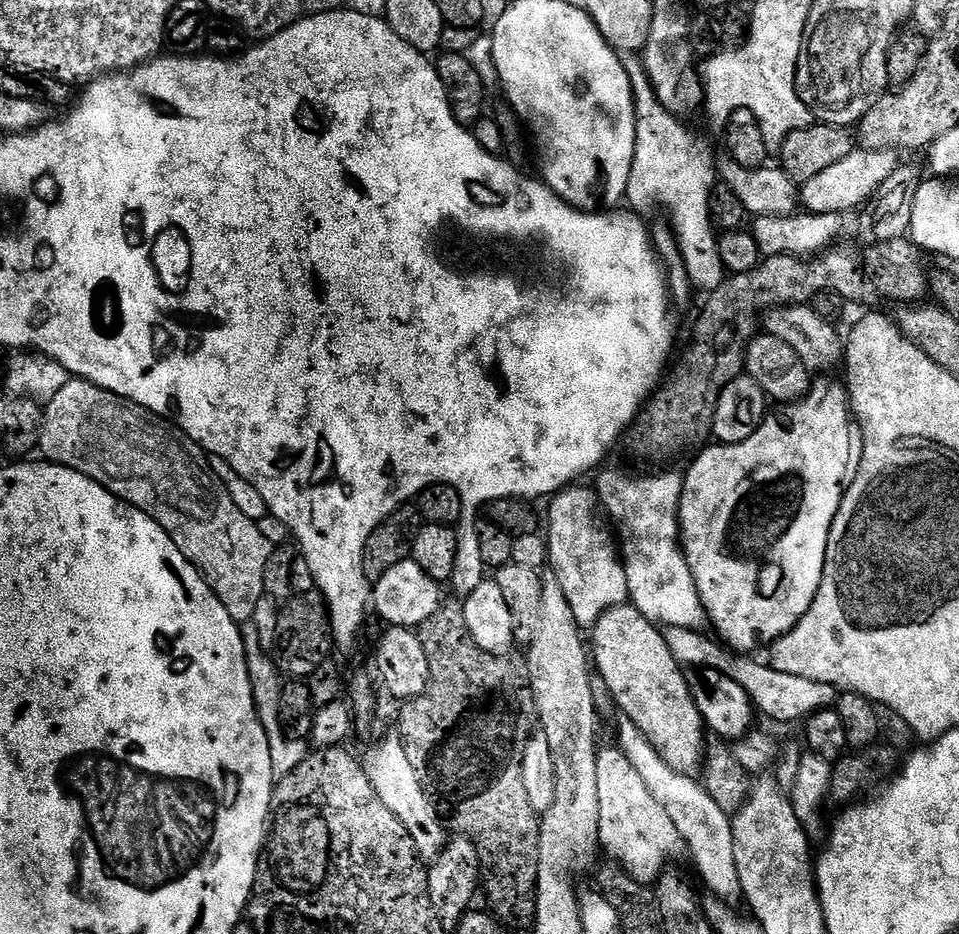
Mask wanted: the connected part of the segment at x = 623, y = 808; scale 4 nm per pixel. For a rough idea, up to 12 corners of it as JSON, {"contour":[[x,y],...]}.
{"contour":[[619,747],[597,754],[600,847],[655,885],[685,855]]}

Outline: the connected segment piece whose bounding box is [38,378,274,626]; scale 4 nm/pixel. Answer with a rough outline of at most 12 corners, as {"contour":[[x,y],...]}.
{"contour":[[72,378],[38,452],[146,510],[252,621],[274,547],[205,449]]}

